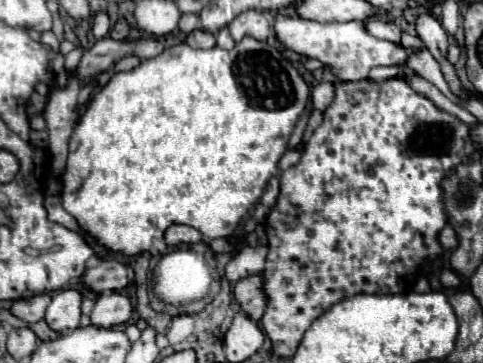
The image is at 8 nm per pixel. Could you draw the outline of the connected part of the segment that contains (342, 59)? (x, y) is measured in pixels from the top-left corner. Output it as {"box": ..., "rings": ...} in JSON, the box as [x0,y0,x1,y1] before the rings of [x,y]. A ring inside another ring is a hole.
{"box":[276,16,418,80],"rings":[[[278,16],[276,24],[276,38],[290,50],[298,52],[306,58],[320,60],[338,80],[364,80],[368,78],[368,72],[374,66],[392,66],[392,64],[404,64],[408,56],[416,54],[418,48],[404,48],[402,44],[394,44],[388,40],[378,40],[370,36],[362,22],[330,22],[320,24],[312,20],[302,20],[298,16]]]}

